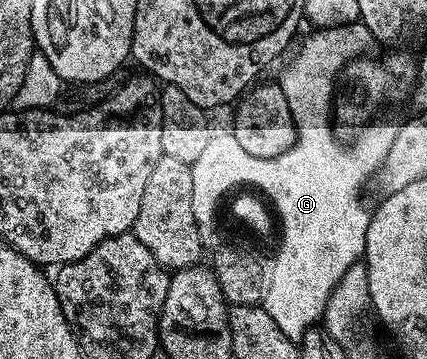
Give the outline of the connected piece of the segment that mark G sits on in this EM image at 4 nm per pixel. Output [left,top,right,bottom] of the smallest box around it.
[192,20,394,340]

